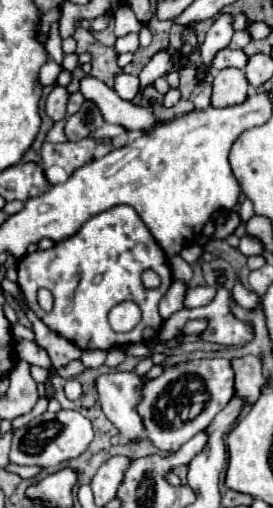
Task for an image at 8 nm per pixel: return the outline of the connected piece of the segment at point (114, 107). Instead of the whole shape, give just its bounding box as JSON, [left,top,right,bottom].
[79,76,157,132]

